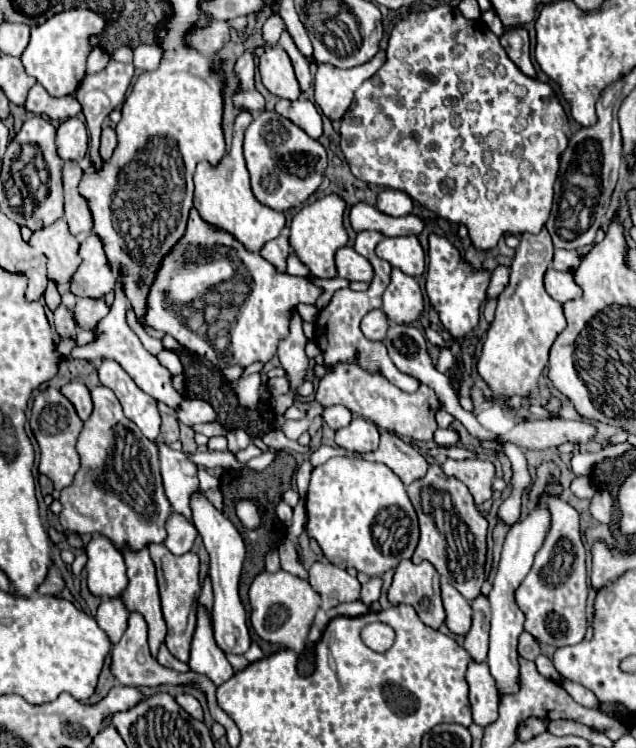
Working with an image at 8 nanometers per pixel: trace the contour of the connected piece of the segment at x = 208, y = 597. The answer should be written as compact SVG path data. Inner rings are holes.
M209 579L203 583L203 591L201 591L199 603L205 607L205 613L207 613L207 615L209 615L209 619L211 619L211 607L213 607L213 589L211 589Z

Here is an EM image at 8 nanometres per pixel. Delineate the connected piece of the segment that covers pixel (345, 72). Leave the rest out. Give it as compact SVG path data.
M379 49L379 53L371 61L351 69L339 69L329 63L319 65L315 73L315 101L321 107L323 115L327 115L331 121L341 119L353 101L355 89L383 63L385 49Z

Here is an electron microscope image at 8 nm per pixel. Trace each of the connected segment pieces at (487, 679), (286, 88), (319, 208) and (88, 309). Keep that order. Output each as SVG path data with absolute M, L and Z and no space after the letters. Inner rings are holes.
M469 661L467 683L469 683L473 721L481 727L487 727L491 721L495 721L497 707L499 707L499 691L493 675L489 673L487 663Z
M269 47L259 59L263 85L277 97L297 101L301 95L289 55L281 47Z
M331 193L323 199L317 199L315 203L303 207L293 223L291 223L291 247L299 255L299 259L309 267L309 271L319 279L333 279L337 275L335 271L335 251L339 247L345 247L349 241L347 229L343 225L343 217L347 211L347 203L341 195Z
M79 299L73 313L77 325L89 331L99 323L99 319L103 319L109 313L109 305L103 299Z

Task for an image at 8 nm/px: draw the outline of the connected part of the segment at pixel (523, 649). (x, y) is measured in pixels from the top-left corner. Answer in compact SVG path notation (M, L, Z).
M523 631L521 637L519 637L519 655L529 659L529 661L533 661L533 659L537 659L541 655L539 641L531 633L527 633L527 631Z

